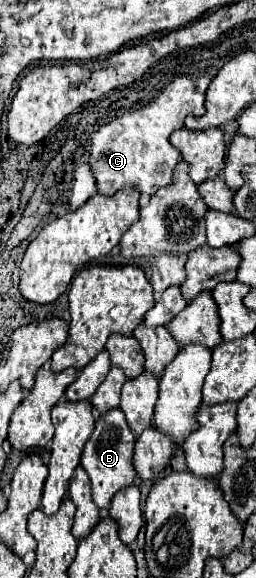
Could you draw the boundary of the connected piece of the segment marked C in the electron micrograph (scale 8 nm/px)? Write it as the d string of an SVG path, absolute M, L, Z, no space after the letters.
M178 75L166 89L162 89L156 101L144 109L114 119L96 131L92 137L90 167L98 183L98 193L114 195L122 187L134 187L140 193L152 195L156 189L168 185L174 165L180 161L180 155L174 151L168 137L184 125L186 115L204 115L204 101L206 95L196 89L192 77Z

